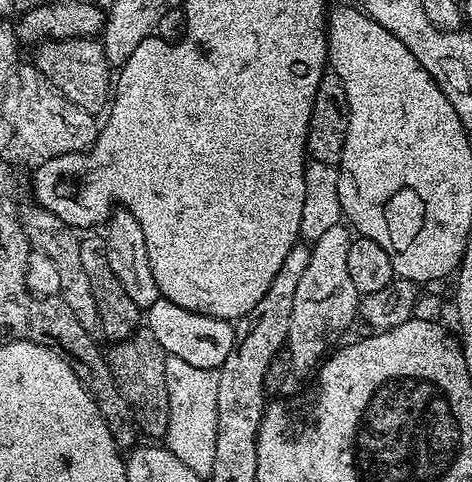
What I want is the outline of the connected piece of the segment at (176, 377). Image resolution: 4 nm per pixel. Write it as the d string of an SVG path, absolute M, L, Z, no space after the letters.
M169 355L166 362L166 386L170 402L168 429L162 437L168 446L176 444L196 444L197 465L209 463L218 442L218 382L220 373L217 369L199 369L181 358Z

